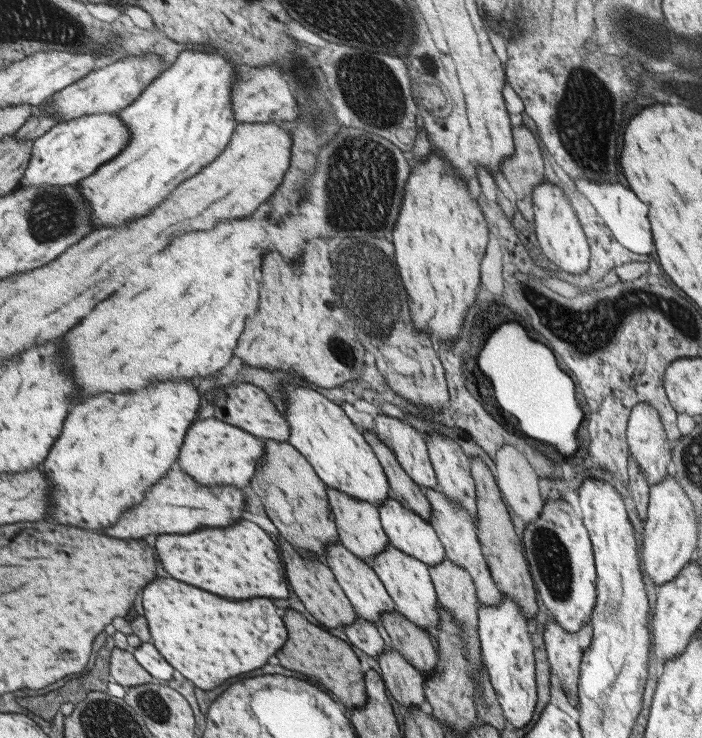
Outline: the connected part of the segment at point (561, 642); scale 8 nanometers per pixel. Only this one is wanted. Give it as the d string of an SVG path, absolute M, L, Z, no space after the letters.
M549 616L544 626L542 639L550 664L550 673L557 676L563 696L575 708L578 706L580 661L583 659L584 650L591 644L592 626L589 624L578 632L569 633Z

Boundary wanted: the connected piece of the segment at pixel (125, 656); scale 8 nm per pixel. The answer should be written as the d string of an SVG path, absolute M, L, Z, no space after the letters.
M115 648L111 660L113 660L111 674L125 688L141 686L156 681L154 676L144 666L141 666L141 663L131 650Z

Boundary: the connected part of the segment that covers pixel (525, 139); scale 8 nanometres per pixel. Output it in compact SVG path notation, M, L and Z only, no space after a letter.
M513 127L515 153L512 155L508 168L501 169L501 174L515 194L515 206L525 220L533 221L531 210L531 186L537 186L543 180L543 160L537 148L535 138L524 127Z

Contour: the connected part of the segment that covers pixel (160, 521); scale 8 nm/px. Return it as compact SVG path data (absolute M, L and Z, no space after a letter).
M171 470L161 484L149 490L145 502L125 514L125 518L107 530L115 538L143 538L149 534L189 534L199 526L231 526L243 518L245 494L235 486L201 486L189 474Z

